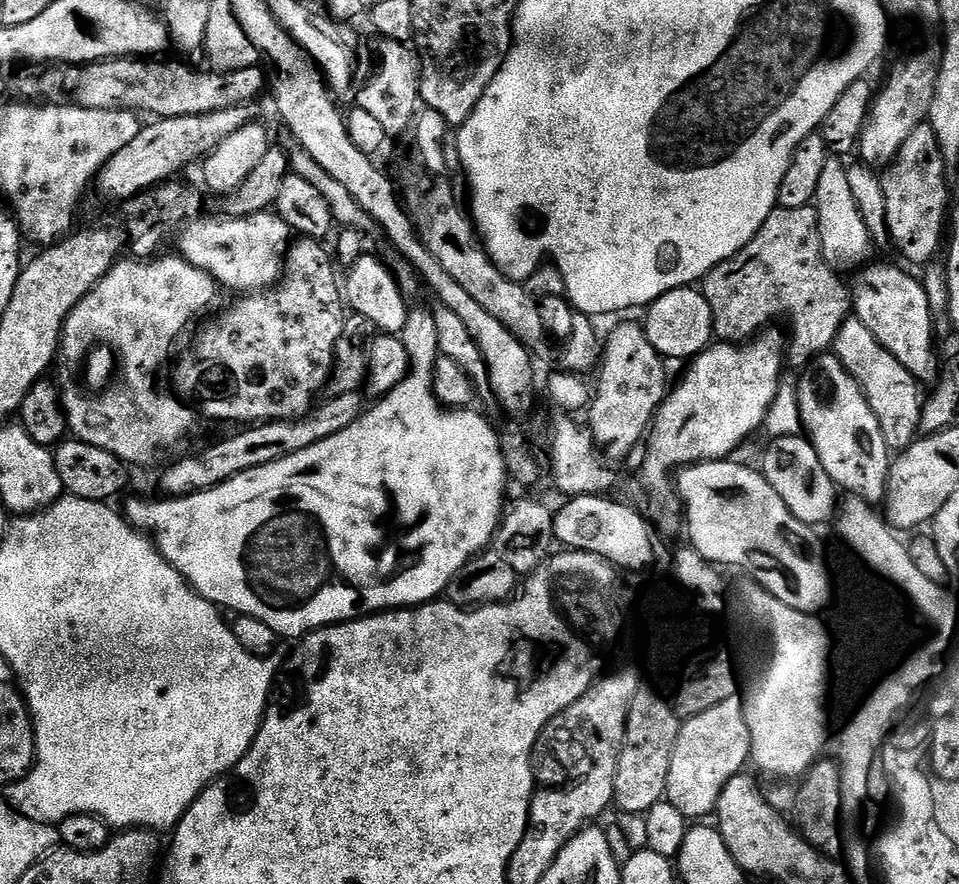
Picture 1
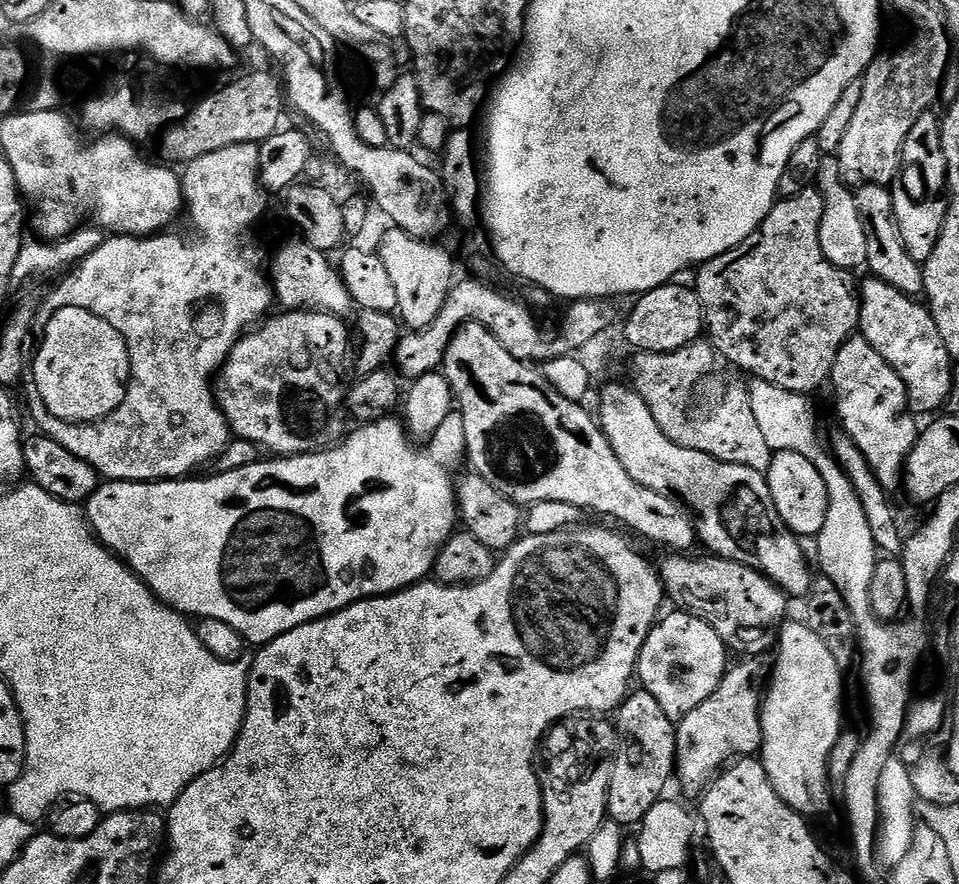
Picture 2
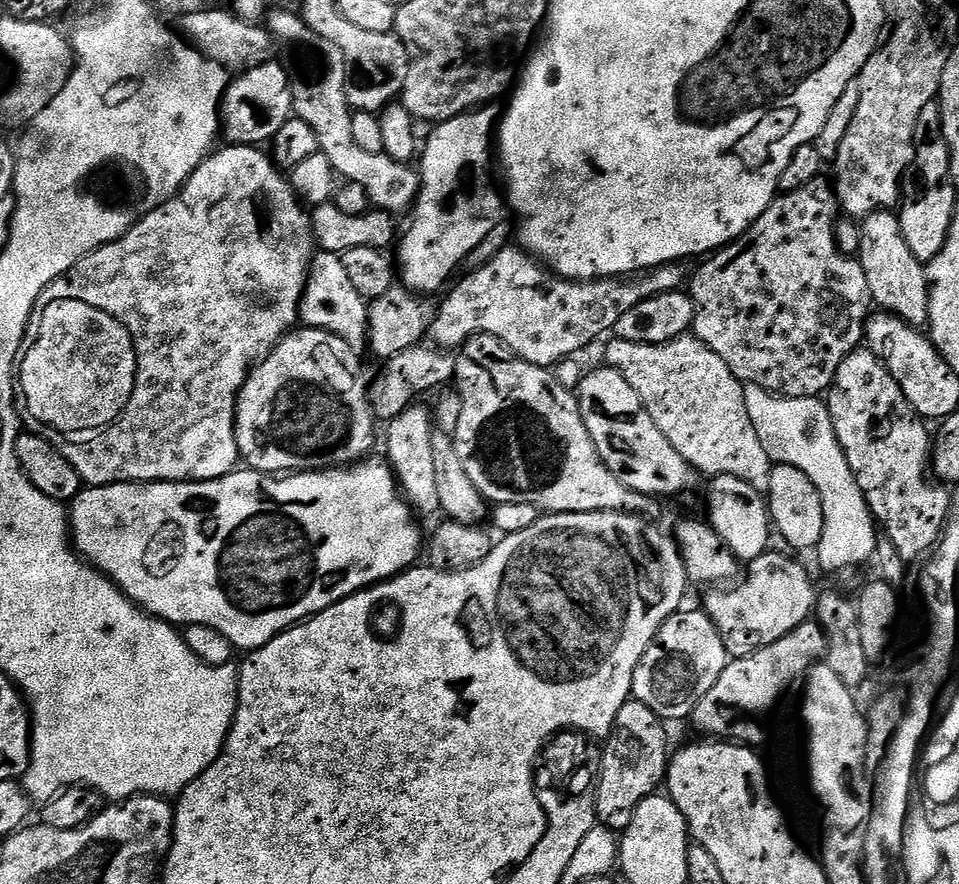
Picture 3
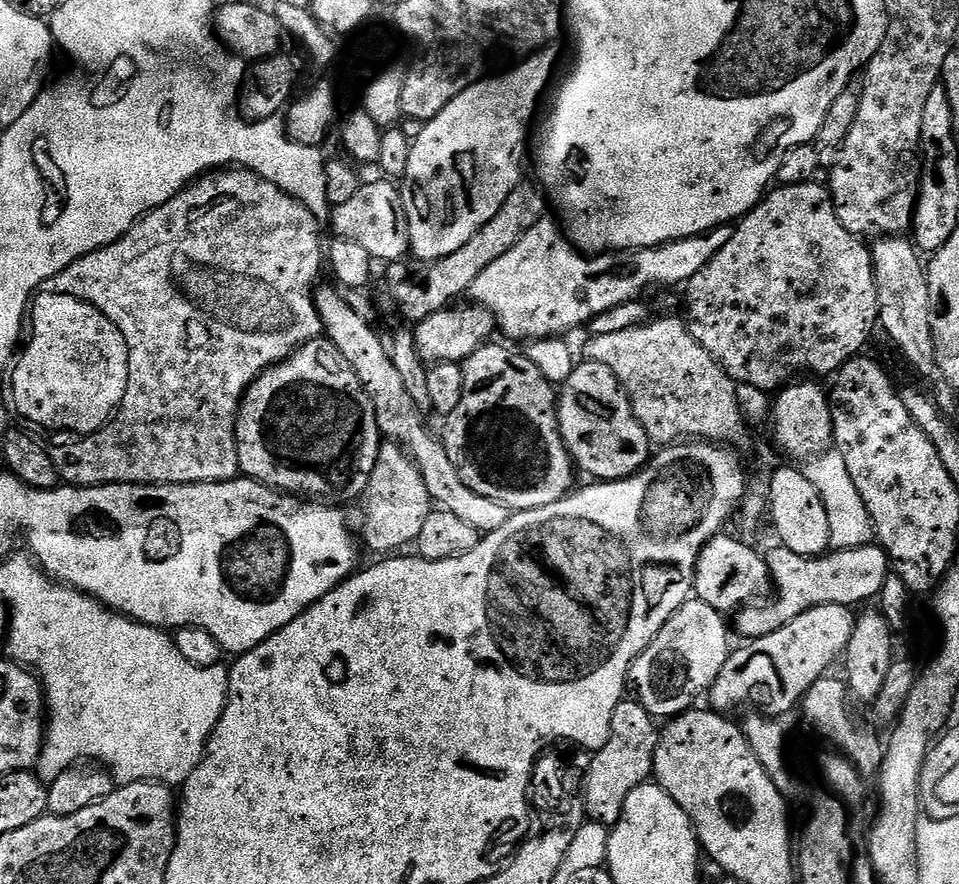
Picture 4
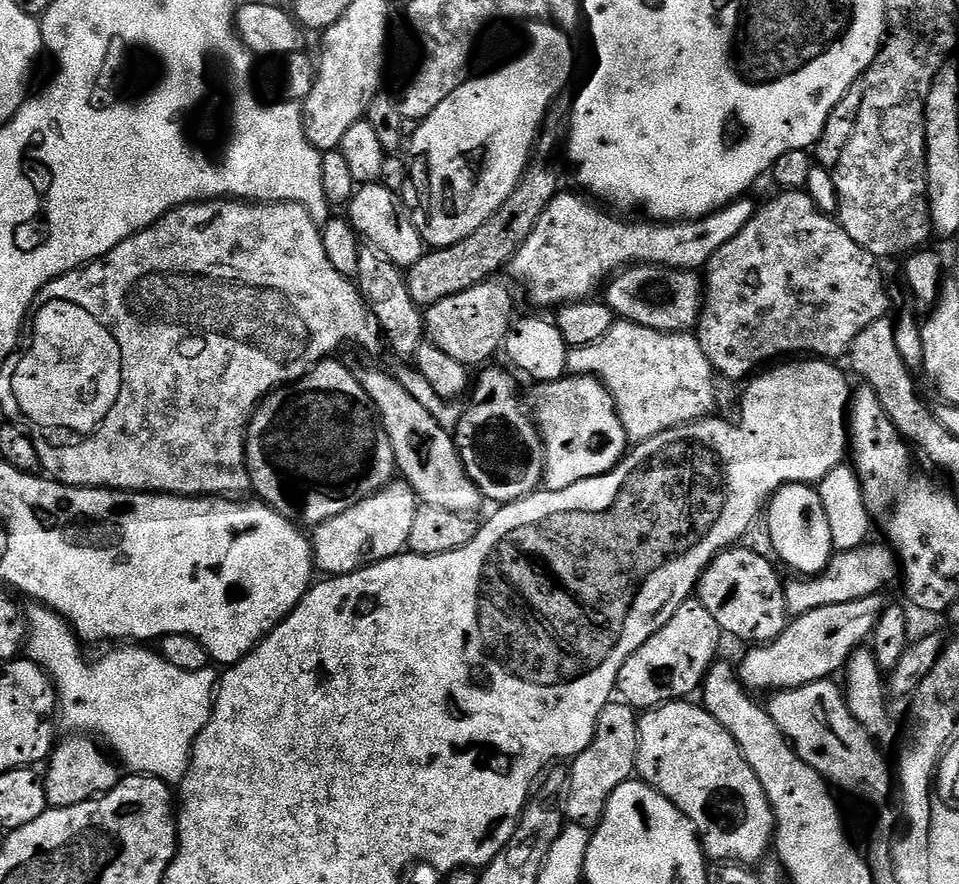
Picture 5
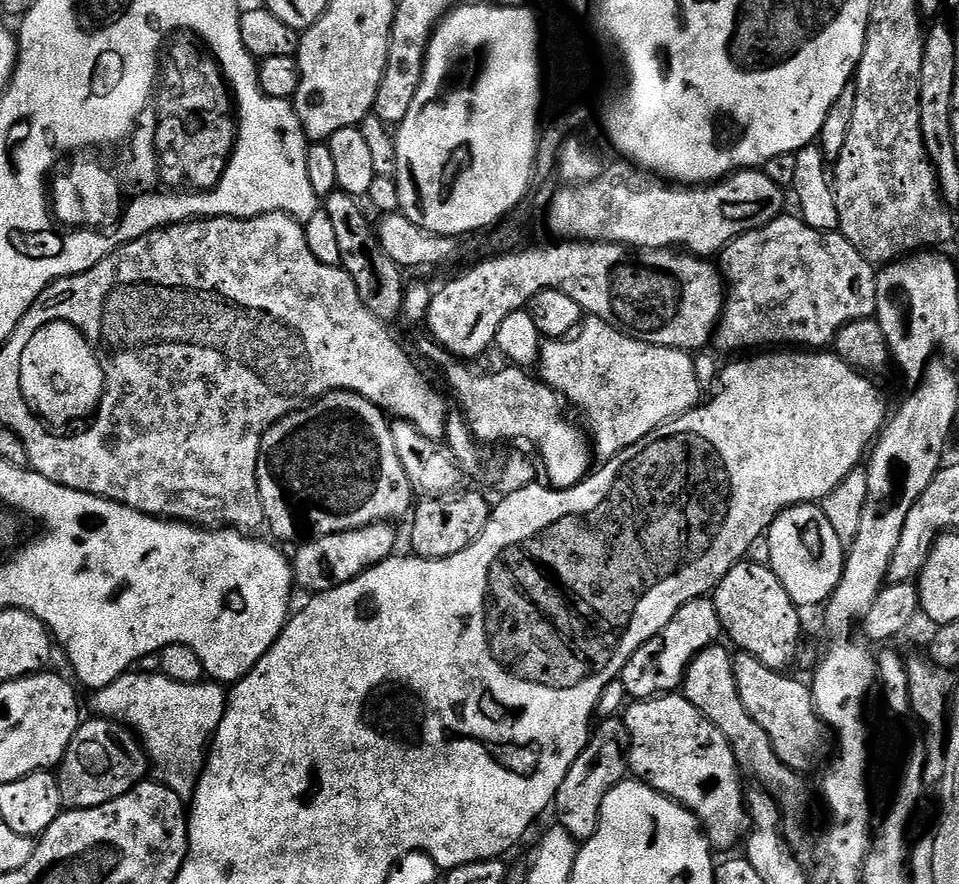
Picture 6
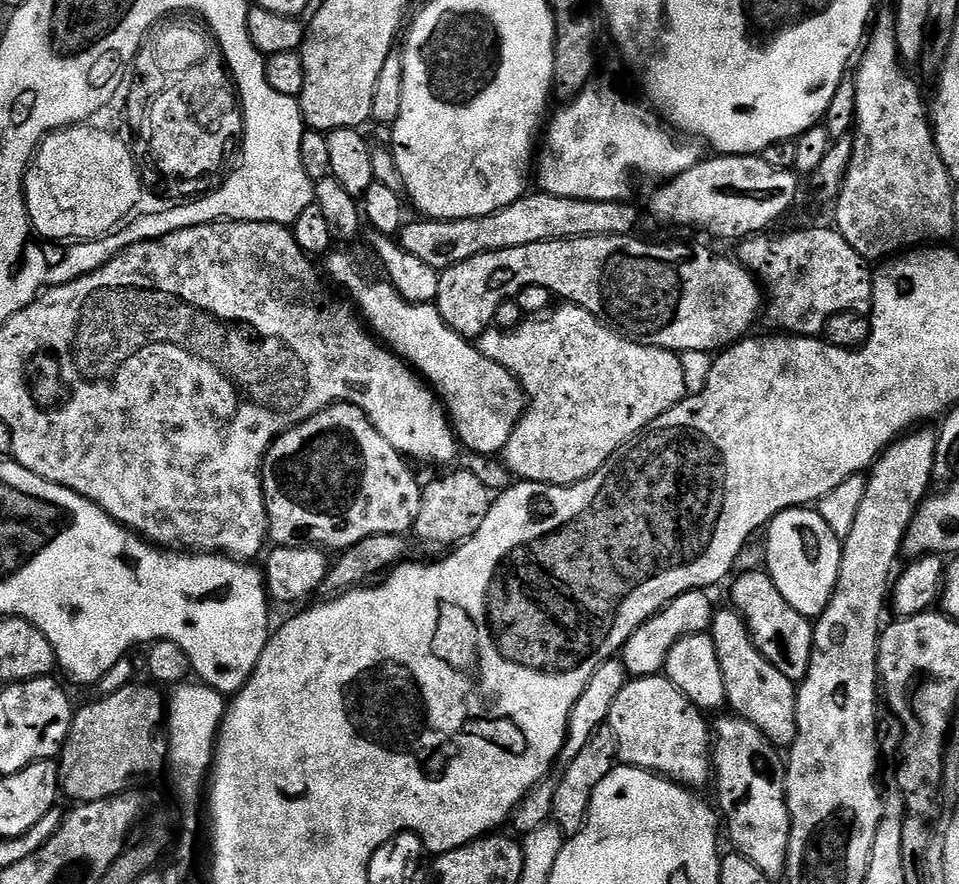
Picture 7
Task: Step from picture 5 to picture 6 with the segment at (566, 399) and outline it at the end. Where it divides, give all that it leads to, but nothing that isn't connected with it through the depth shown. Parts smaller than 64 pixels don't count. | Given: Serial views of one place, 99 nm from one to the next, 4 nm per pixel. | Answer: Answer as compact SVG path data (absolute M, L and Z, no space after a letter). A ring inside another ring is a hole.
M452 362L448 368L448 384L456 395L459 411L463 412L472 434L477 441L483 440L529 440L540 451L544 459L544 468L548 471L547 483L553 488L573 488L589 475L588 452L590 456L590 440L583 431L579 432L556 407L562 404L561 397L553 392L547 384L541 382L535 375L527 376L525 369L520 366L507 366L500 373L490 371L475 372L467 368L467 363Z

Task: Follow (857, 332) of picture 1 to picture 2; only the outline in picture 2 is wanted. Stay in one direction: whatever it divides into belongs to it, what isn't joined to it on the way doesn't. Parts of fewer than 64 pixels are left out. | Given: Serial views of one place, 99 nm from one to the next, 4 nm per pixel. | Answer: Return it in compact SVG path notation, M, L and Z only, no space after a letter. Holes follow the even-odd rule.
M854 334L838 350L838 358L834 358L830 388L836 391L836 412L844 423L843 435L862 450L874 478L885 492L894 493L895 488L901 487L904 465L918 435L918 420L908 411L908 395L902 378L898 378L896 371L864 336Z

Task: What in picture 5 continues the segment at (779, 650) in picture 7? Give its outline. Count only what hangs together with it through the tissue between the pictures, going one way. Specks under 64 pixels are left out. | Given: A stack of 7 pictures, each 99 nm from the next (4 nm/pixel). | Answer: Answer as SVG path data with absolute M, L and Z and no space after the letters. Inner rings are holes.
M744 546L726 548L712 559L708 569L700 575L698 599L702 606L706 606L706 610L710 610L710 615L714 617L714 622L718 622L725 637L737 636L738 639L745 640L745 645L748 646L769 644L772 640L777 640L788 629L790 623L784 597L785 581L780 580L779 574L776 573L777 565L772 565L762 553L740 547Z

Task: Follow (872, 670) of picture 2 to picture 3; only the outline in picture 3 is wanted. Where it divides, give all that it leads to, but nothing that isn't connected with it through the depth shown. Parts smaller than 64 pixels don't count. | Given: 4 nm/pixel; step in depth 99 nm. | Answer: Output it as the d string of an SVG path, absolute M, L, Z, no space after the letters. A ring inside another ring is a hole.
M744 384L744 397L746 398L746 414L750 414L750 422L754 422L754 431L758 433L762 446L766 446L766 454L773 462L789 464L802 470L802 474L806 474L806 478L810 478L810 482L814 482L814 486L822 498L824 525L822 526L822 538L815 548L823 571L825 573L840 572L843 568L856 568L859 564L867 565L876 553L878 525L862 494L862 486L858 486L858 478L854 478L854 470L850 470L850 462L846 462L846 454L836 437L827 403L818 396L810 398L776 396L762 386L753 384Z

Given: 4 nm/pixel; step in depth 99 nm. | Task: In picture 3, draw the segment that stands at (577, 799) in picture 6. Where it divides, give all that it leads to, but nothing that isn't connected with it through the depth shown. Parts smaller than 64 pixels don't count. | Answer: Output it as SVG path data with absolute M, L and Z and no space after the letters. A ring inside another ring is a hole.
M629 698L622 710L618 710L612 735L607 737L602 748L594 793L594 815L603 827L610 828L617 834L623 833L630 826L641 802L653 795L663 780L665 783L670 772L670 752L668 756L668 732L664 728L667 728L665 721L658 714L654 714L650 706L635 698Z

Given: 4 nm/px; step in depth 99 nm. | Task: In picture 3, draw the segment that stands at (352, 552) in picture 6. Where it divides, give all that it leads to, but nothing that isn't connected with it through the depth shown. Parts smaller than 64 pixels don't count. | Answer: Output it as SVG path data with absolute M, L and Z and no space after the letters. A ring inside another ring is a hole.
M421 406L408 408L394 419L387 421L388 428L388 456L387 463L396 473L397 481L413 509L420 512L441 511L439 504L437 483L435 481L433 443L431 432L434 427L434 416Z

